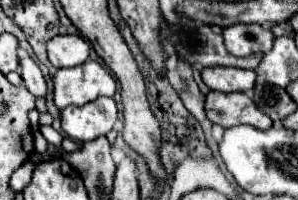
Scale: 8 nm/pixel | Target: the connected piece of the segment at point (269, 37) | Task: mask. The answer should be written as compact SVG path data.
M234 24L224 28L224 46L234 56L250 56L256 52L266 54L272 48L274 34L258 24Z

